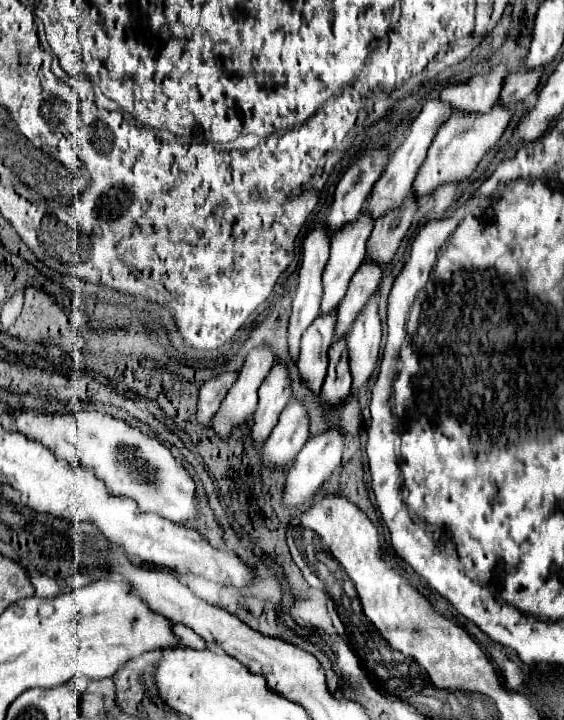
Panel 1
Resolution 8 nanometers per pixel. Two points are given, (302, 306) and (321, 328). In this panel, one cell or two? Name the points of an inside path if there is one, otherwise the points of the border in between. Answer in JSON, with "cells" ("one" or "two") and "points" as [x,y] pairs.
{"cells":"two","points":[[297,361],[299,359],[300,343],[303,334],[307,331],[307,328],[311,327],[313,320],[315,320],[315,318],[318,318],[320,315]]}

